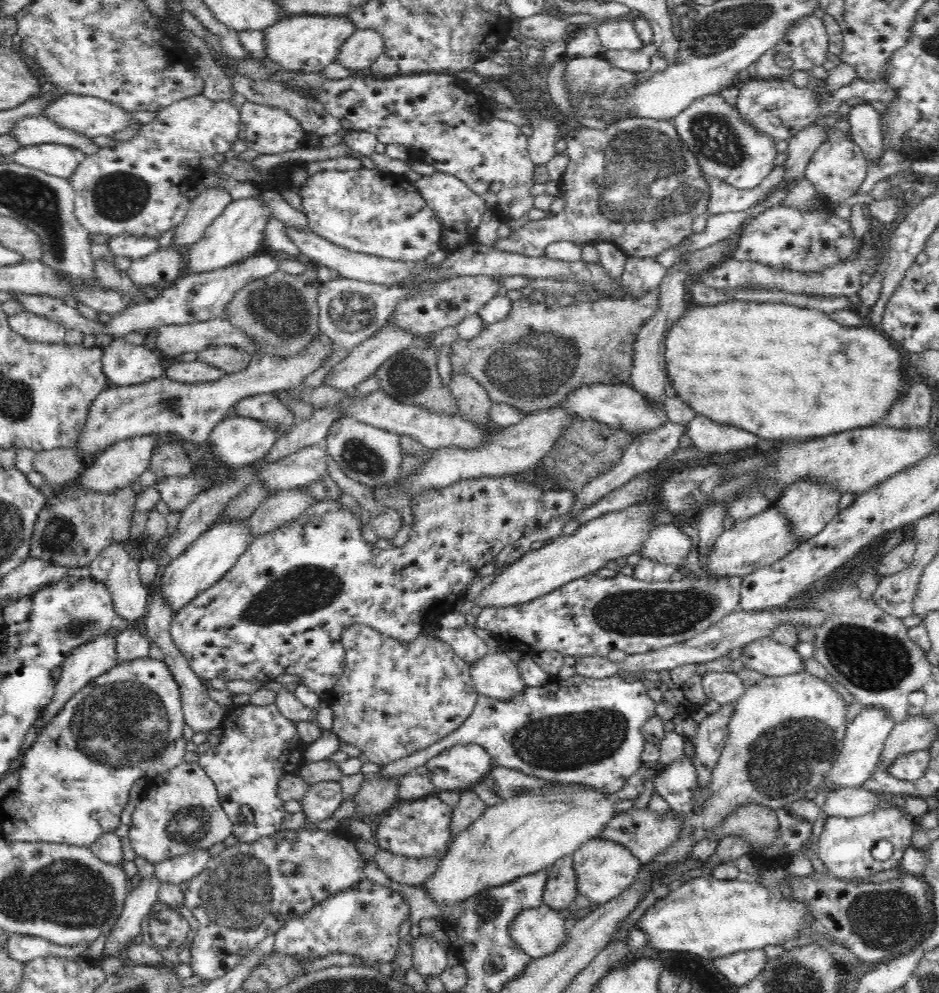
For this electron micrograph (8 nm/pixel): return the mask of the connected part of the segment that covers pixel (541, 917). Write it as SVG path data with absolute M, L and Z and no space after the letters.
M544 904L521 912L512 923L514 941L534 959L560 952L570 942L566 913Z

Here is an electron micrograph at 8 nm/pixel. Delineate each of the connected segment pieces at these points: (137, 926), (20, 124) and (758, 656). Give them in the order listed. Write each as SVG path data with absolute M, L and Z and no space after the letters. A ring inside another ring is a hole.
M152 877L149 881L141 881L139 887L128 892L128 896L116 928L104 942L102 954L98 959L91 959L93 968L102 970L102 962L106 958L124 958L130 946L135 945L135 938L142 932L141 922L156 903L158 879Z
M25 115L17 119L13 126L6 132L10 135L18 148L44 144L46 142L60 142L68 146L79 146L87 154L96 152L97 146L89 137L60 128L54 122L42 115Z
M773 638L760 639L744 647L740 656L747 668L766 676L786 676L808 673L802 655L794 647L776 642Z

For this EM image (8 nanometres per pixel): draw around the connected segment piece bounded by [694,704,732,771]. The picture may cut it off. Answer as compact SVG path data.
M721 705L721 709L716 714L709 715L697 728L697 735L694 738L695 756L708 770L713 771L718 764L728 736L730 714L732 714L732 705Z

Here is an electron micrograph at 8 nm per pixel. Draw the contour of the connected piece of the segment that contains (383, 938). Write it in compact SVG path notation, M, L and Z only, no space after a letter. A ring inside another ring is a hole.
M367 878L350 888L329 896L323 903L317 904L310 911L305 912L300 918L288 920L280 930L271 938L270 950L281 958L294 958L299 962L312 961L326 958L338 952L350 956L352 960L360 960L359 968L374 968L392 963L396 960L400 948L400 929L404 922L410 918L410 907L399 892L389 887L372 883Z

